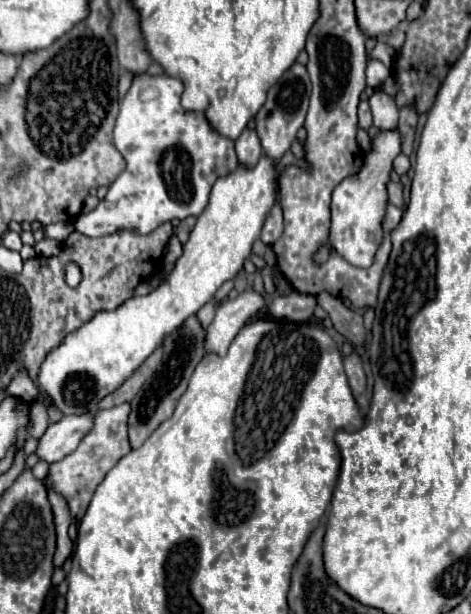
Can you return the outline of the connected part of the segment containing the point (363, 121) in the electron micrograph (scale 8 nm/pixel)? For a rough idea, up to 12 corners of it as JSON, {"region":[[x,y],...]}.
{"region":[[367,101],[359,103],[359,127],[371,127],[371,109]]}

